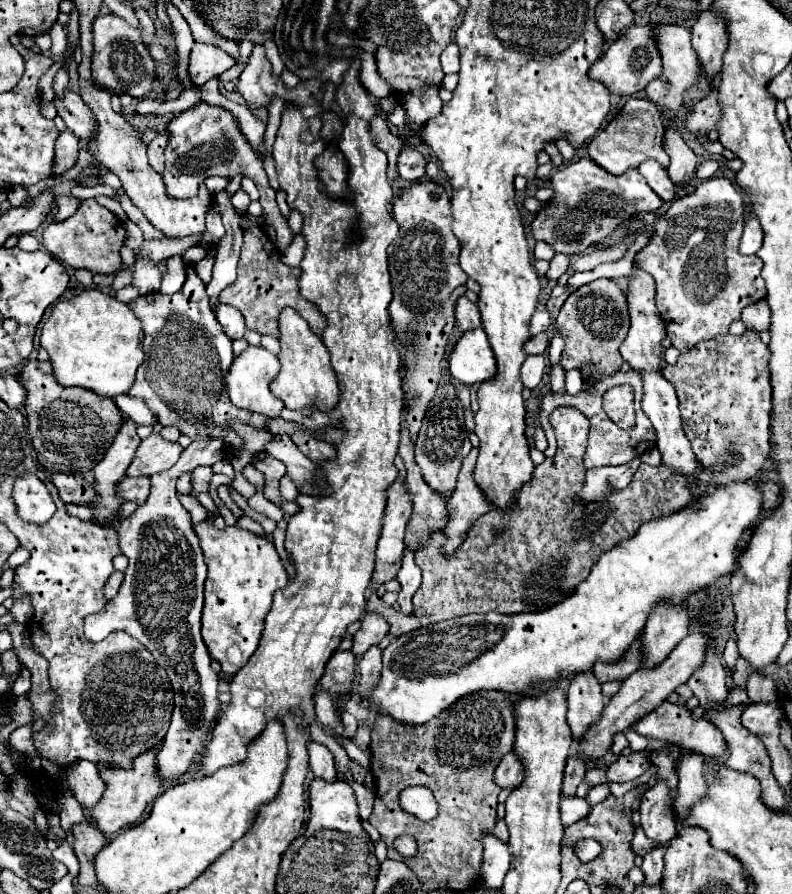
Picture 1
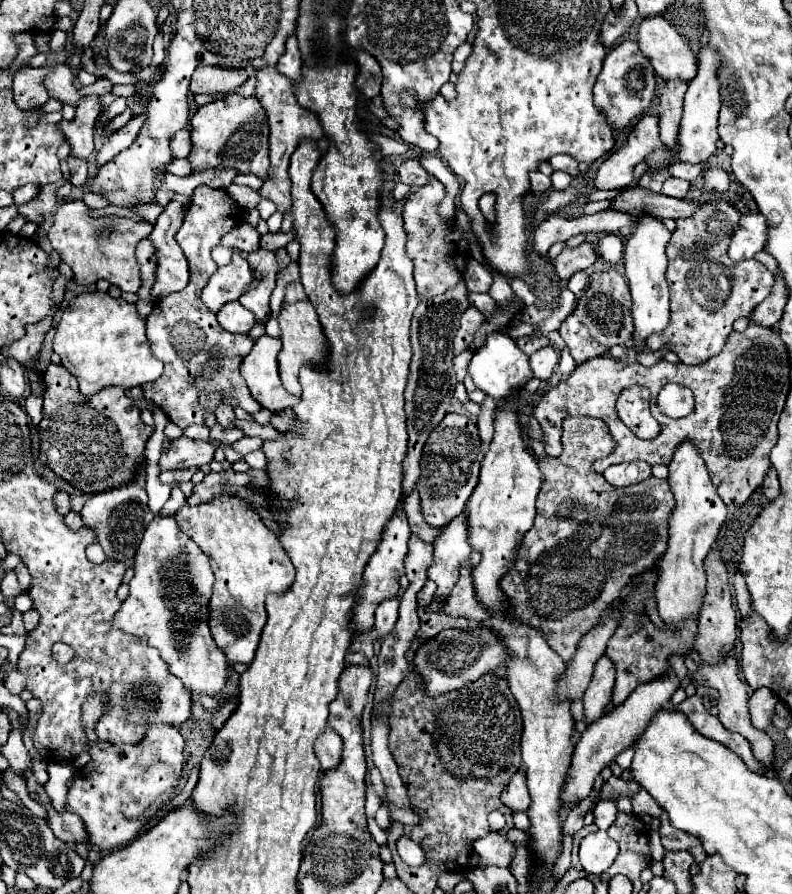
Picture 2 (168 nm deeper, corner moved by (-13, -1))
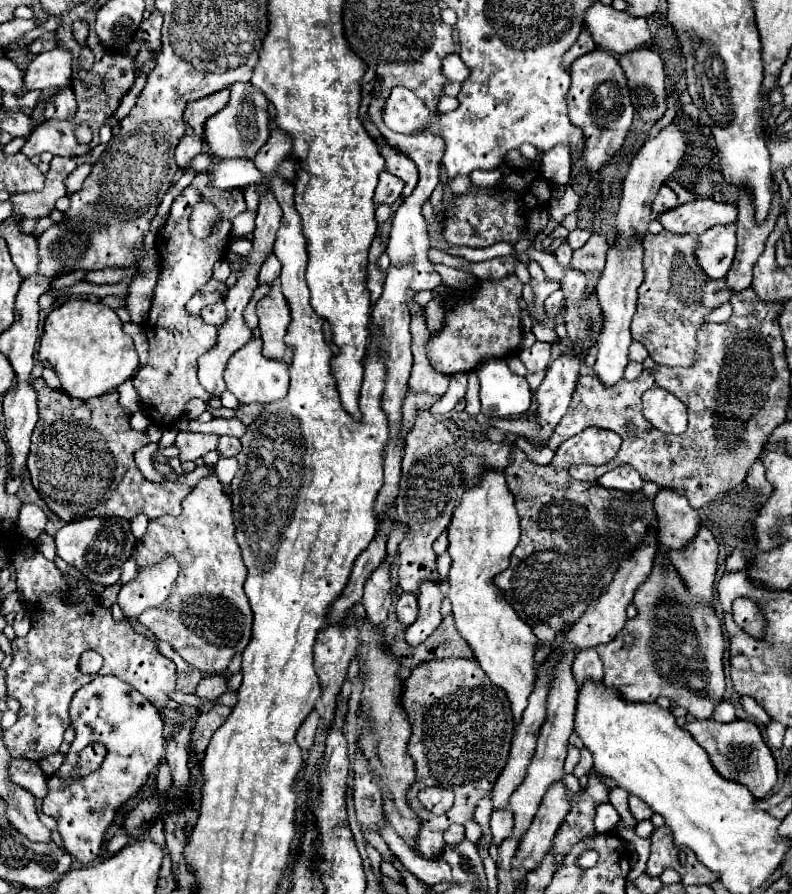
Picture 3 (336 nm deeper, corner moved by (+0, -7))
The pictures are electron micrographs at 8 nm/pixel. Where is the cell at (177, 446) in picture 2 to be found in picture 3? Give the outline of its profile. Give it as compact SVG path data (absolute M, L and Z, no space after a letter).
M180 431L176 437L176 445L180 449L180 461L196 461L204 453L218 447L220 435L214 433L190 433Z

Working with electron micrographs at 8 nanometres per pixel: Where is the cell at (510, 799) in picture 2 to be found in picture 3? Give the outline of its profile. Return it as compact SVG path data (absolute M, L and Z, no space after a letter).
M502 809L502 811L494 811L490 815L490 829L492 829L492 843L496 847L500 847L500 843L510 835L512 831L512 813L510 809Z

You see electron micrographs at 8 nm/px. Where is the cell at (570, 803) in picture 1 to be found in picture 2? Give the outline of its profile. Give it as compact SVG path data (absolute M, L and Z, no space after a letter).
M597 801L595 809L593 809L593 817L595 817L595 825L599 829L605 831L615 821L615 815L617 815L615 801Z

